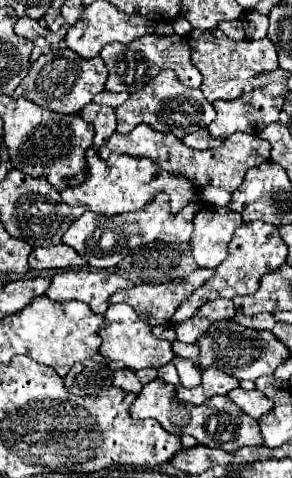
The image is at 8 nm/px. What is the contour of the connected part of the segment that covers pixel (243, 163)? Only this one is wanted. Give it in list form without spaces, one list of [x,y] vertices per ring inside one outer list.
[[[139,124],[129,134],[117,134],[115,132],[109,138],[109,142],[103,148],[99,148],[99,156],[109,158],[109,154],[117,152],[117,154],[127,154],[127,156],[135,156],[135,158],[149,158],[155,164],[159,164],[159,168],[163,168],[165,172],[187,178],[195,188],[219,186],[227,192],[235,192],[241,186],[243,176],[247,174],[249,168],[255,168],[255,166],[269,160],[269,150],[271,148],[269,148],[267,140],[259,138],[257,134],[247,134],[247,132],[231,134],[229,138],[223,140],[223,144],[219,148],[191,150],[179,138],[175,138],[171,134],[155,132],[147,124]]]

